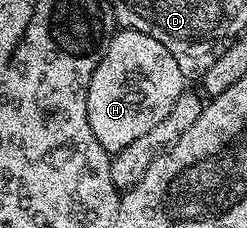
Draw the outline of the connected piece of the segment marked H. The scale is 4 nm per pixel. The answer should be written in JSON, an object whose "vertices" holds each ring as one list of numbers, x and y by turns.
{"vertices":[[116,30,87,90,87,116,93,137,108,153,125,149,169,114,184,89,181,65,173,61,173,53,161,41,140,31]]}

